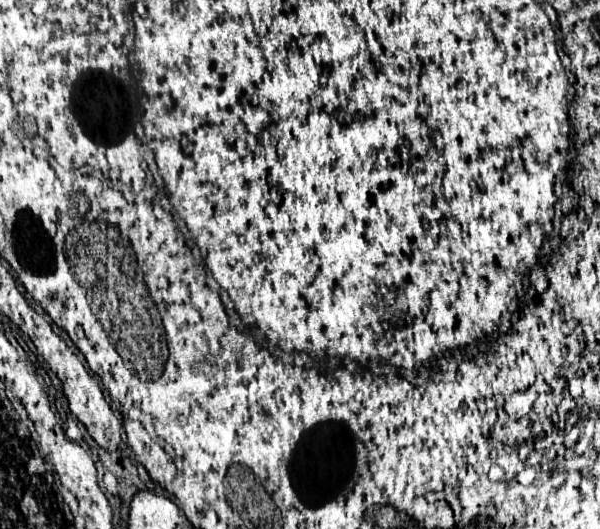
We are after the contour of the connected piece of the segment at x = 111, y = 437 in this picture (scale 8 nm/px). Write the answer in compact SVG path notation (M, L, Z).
M63 339L59 341L33 341L37 351L43 355L45 363L51 367L51 371L61 379L63 383L63 393L69 401L69 409L71 413L87 427L89 435L99 443L99 447L107 449L107 451L117 451L119 443L121 443L121 423L115 417L115 413L111 411L109 403L105 401L97 379L89 375L89 371L83 367L83 363L79 361L79 357L67 347L67 343Z

